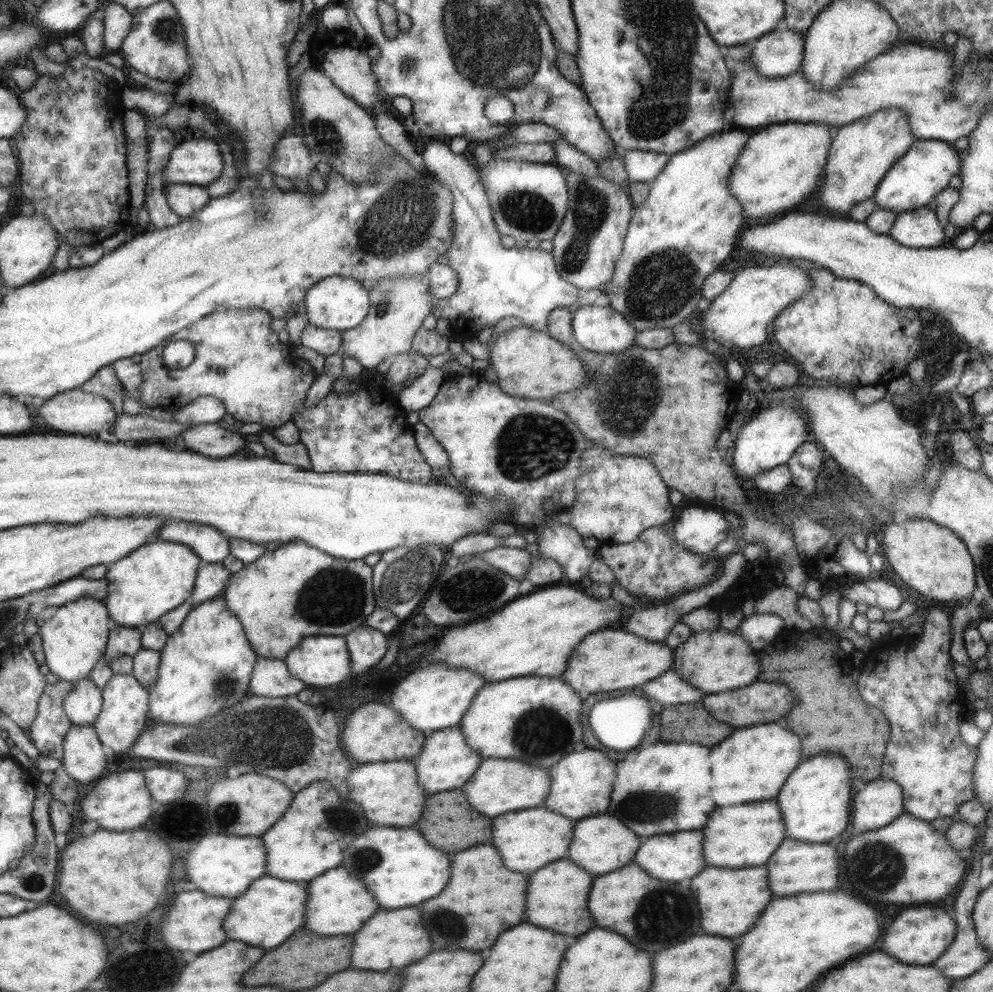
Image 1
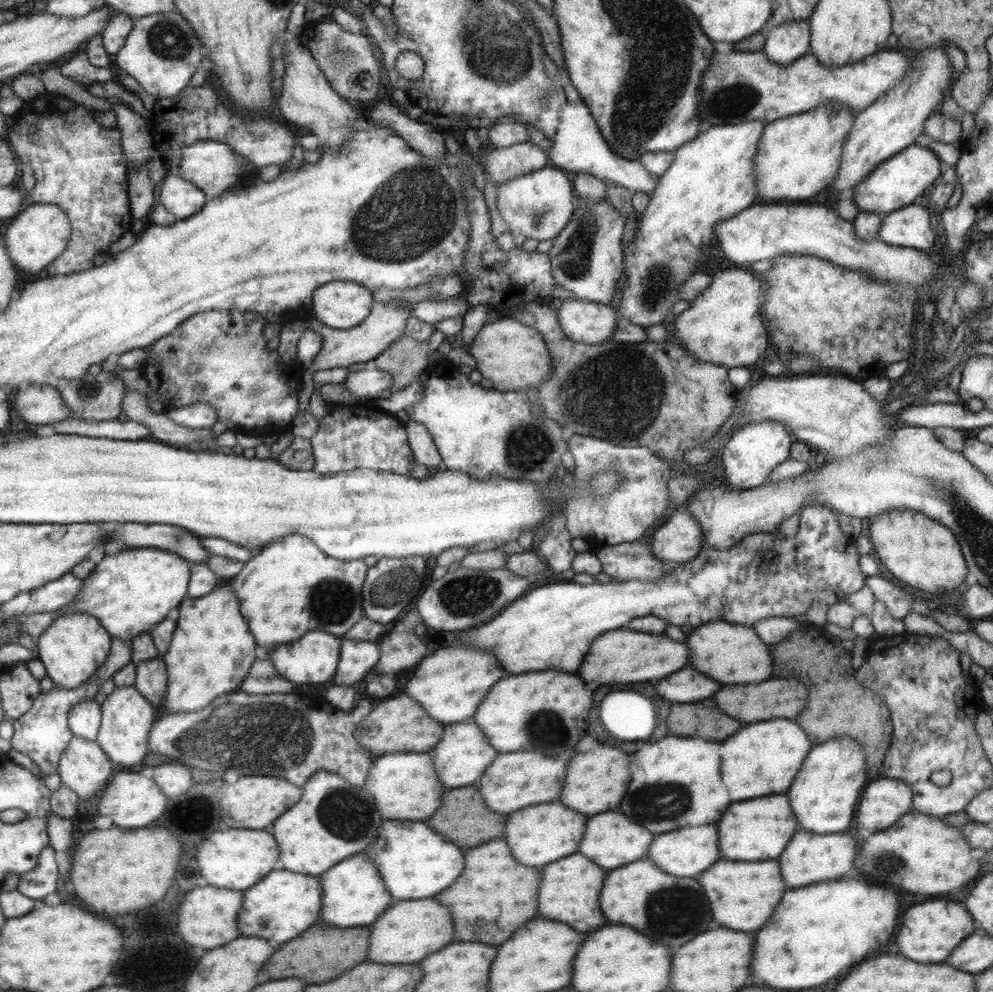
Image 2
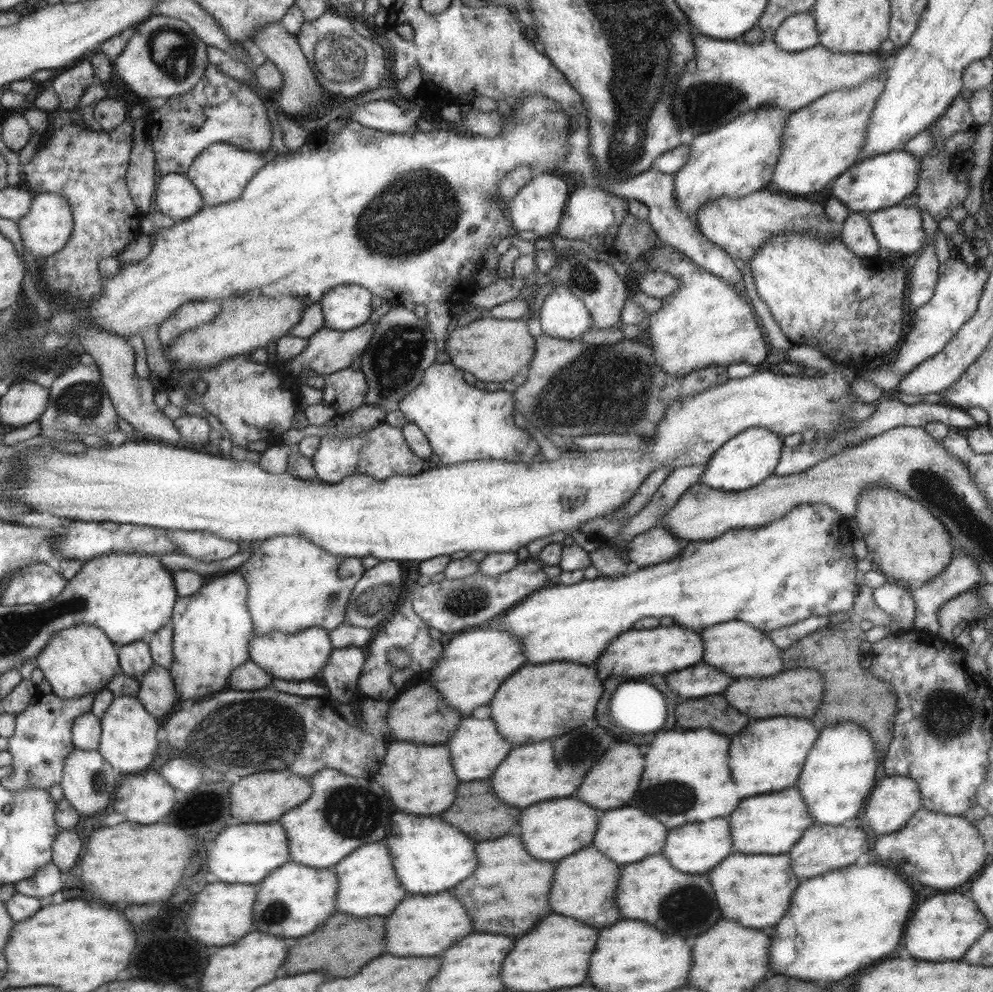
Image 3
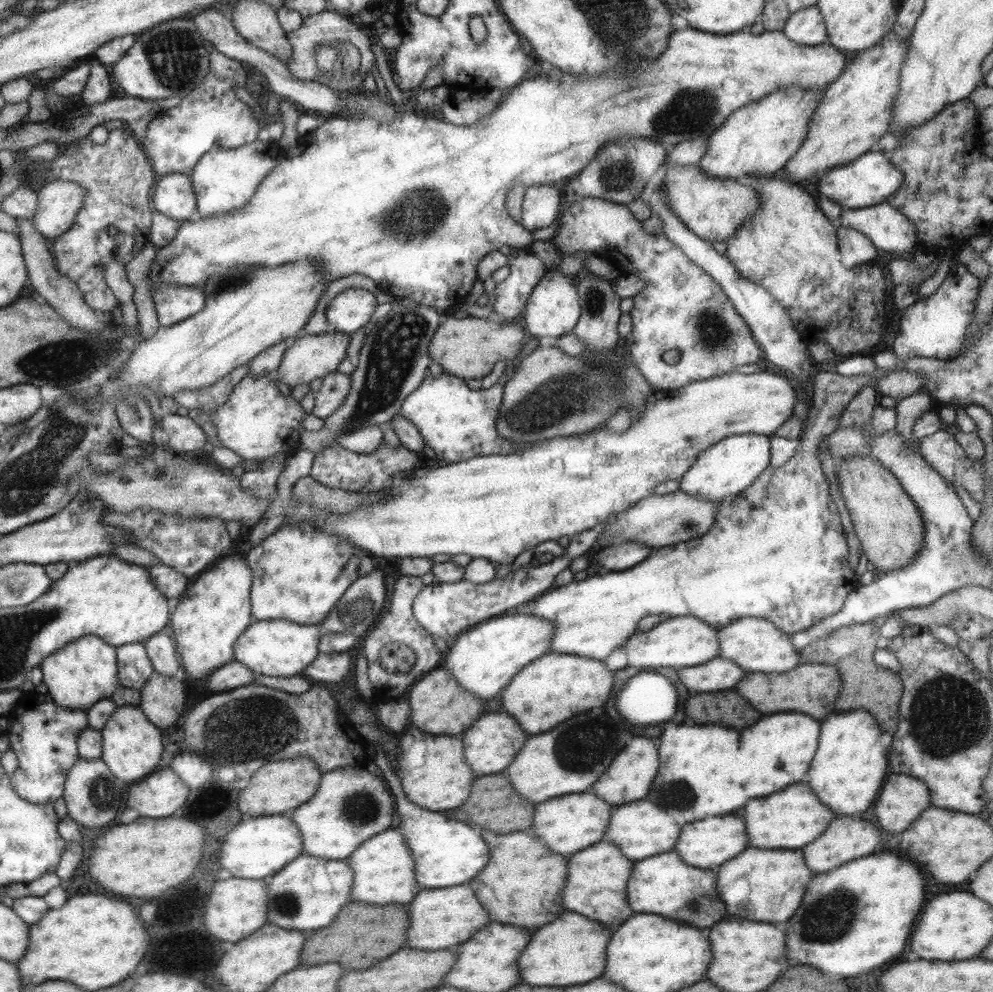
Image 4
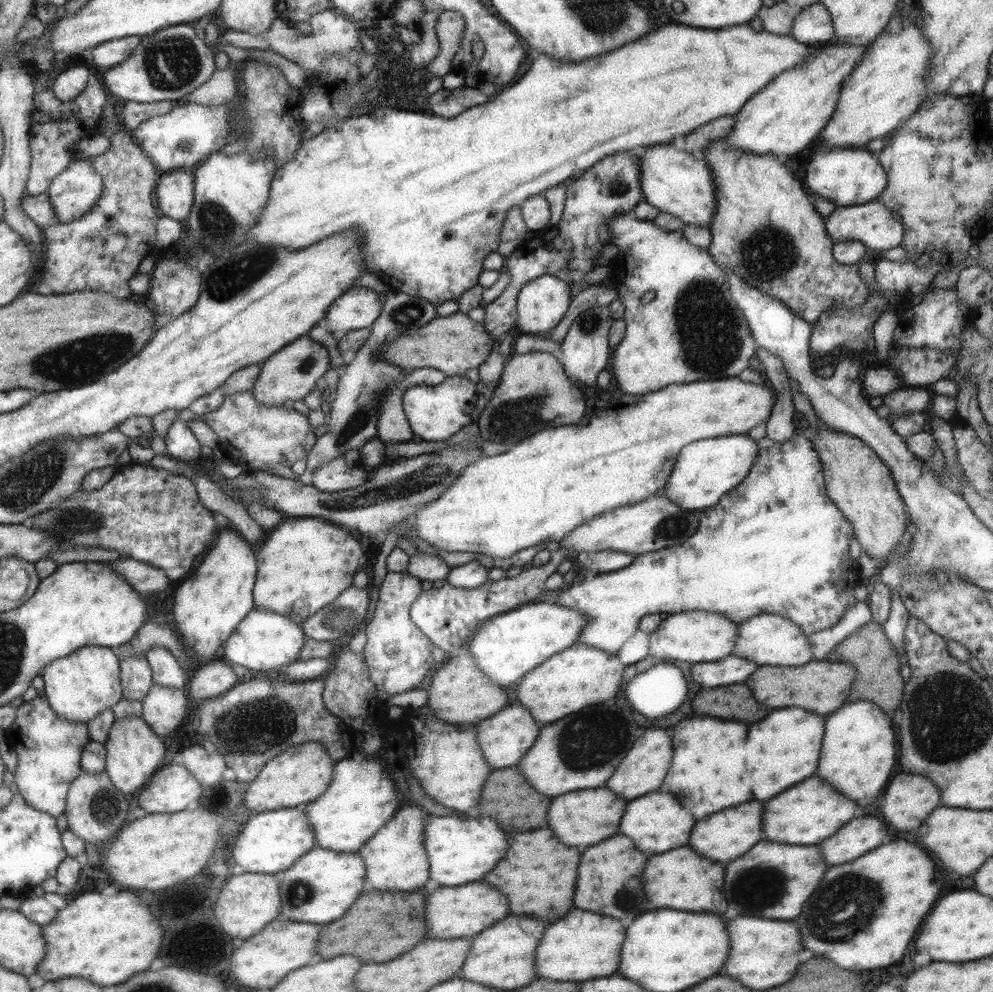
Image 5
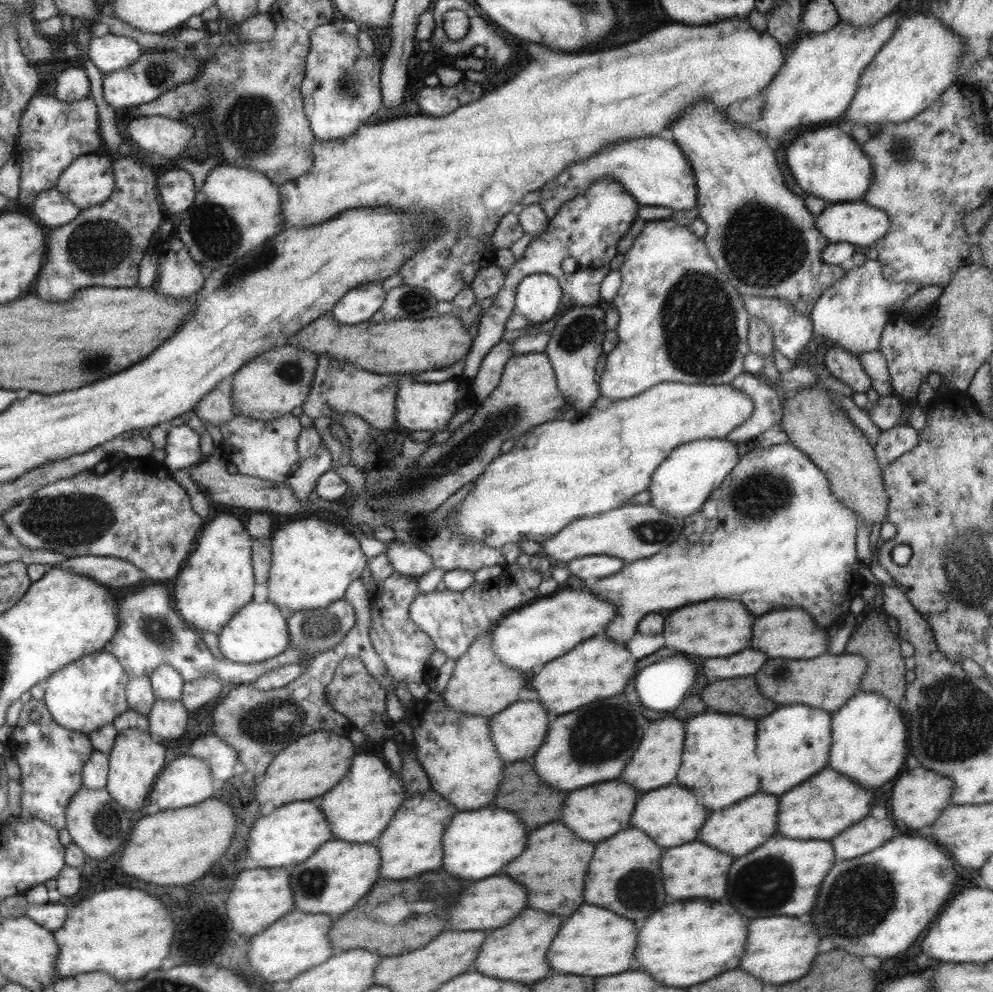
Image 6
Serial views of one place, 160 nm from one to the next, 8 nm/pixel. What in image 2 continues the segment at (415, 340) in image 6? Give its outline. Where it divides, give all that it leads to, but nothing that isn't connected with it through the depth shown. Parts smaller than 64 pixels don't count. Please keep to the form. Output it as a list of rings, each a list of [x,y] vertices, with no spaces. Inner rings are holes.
[[[501,315],[494,322],[485,323],[469,342],[466,352],[475,360],[477,372],[491,380],[493,389],[503,392],[536,388],[551,374],[550,356],[541,333],[509,316]]]

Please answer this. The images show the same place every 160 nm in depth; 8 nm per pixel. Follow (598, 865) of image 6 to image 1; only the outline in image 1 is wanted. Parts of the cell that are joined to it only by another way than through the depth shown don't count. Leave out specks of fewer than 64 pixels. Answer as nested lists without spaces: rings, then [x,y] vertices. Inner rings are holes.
[[[557,860],[549,866],[539,868],[527,882],[527,902],[525,916],[527,922],[543,926],[561,934],[579,936],[593,928],[594,918],[587,906],[587,892],[593,884],[593,875],[571,860]]]

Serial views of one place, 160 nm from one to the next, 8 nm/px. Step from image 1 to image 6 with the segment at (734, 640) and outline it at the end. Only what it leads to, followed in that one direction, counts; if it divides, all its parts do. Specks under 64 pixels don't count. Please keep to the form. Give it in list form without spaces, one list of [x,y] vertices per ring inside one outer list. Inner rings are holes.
[[[799,607],[775,609],[754,617],[751,648],[767,654],[769,658],[815,658],[827,650],[828,627],[815,626],[813,617]]]

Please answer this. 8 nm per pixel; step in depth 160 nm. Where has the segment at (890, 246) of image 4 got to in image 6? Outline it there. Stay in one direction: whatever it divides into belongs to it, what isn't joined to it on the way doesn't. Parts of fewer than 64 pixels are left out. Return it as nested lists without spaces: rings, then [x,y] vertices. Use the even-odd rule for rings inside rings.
[[[861,200],[844,203],[830,203],[816,216],[816,228],[829,243],[848,242],[857,246],[872,246],[875,239],[887,233],[889,219],[878,208],[873,208]]]

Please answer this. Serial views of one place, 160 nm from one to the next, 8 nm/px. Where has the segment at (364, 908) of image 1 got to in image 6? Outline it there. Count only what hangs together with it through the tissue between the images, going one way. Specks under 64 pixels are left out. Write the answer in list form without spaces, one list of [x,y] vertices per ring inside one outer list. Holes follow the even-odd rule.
[[[434,790],[406,798],[375,841],[380,854],[378,878],[393,880],[413,878],[413,876],[417,878],[418,874],[425,873],[425,870],[441,867],[442,836],[454,814],[455,806]]]

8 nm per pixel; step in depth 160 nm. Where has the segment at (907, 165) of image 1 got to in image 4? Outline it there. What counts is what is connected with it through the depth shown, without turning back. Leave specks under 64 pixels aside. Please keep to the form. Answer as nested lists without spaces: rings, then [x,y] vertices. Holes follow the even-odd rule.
[[[876,148],[866,151],[859,158],[847,164],[832,166],[815,178],[817,190],[827,196],[829,200],[839,206],[849,209],[858,209],[882,203],[892,192],[898,189],[903,173],[885,159],[881,151]]]

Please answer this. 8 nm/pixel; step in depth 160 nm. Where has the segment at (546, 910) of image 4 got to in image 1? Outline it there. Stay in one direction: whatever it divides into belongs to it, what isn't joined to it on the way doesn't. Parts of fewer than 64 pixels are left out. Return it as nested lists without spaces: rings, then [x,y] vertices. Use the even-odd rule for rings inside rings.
[[[481,844],[461,850],[451,860],[451,878],[437,898],[421,904],[423,926],[433,934],[433,950],[437,948],[469,948],[485,950],[493,940],[523,920],[527,878],[503,866],[495,846]]]

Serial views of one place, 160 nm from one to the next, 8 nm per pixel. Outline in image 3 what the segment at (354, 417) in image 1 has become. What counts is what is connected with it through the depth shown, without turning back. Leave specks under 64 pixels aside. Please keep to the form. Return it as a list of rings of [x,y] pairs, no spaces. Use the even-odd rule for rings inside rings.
[[[385,422],[362,430],[355,436],[348,436],[346,432],[342,436],[323,436],[310,461],[318,480],[329,484],[335,484],[351,474],[367,474],[376,480],[385,480],[394,474],[413,476],[425,470],[425,459],[411,452],[402,430]]]

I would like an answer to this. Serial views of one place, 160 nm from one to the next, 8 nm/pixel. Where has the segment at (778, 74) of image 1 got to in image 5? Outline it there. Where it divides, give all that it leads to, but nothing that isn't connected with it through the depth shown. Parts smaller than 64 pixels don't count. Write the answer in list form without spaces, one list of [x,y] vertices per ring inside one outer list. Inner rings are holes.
[[[821,1],[802,9],[793,19],[790,35],[800,43],[827,42],[834,38],[834,28],[828,10]]]

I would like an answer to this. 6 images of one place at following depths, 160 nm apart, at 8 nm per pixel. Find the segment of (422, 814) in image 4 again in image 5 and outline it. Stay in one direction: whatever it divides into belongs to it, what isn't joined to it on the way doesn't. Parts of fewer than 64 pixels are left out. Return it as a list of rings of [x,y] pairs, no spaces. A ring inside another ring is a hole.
[[[429,814],[426,816],[426,823],[424,828],[424,847],[427,853],[429,863],[429,876],[431,882],[439,882],[441,886],[461,886],[467,882],[475,882],[481,880],[507,852],[509,840],[507,834],[499,826],[499,823],[490,816],[479,815],[477,818],[461,816],[437,816]]]

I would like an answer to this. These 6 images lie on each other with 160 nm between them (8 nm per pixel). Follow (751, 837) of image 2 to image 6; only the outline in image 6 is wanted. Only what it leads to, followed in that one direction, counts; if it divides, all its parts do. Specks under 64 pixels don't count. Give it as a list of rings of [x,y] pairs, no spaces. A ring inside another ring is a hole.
[[[828,766],[779,798],[777,833],[799,840],[831,840],[835,834],[867,816],[875,804],[873,790],[867,790],[867,787]]]

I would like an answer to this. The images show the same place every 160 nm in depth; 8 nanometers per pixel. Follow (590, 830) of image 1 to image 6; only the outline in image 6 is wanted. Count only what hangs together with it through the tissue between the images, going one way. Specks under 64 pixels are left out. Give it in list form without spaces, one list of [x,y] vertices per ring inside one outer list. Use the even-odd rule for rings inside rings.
[[[669,784],[669,786],[641,794],[643,796],[635,804],[630,823],[648,834],[656,845],[669,848],[700,840],[700,828],[709,812],[703,806],[699,806],[699,802],[695,800],[695,796],[689,790],[685,790],[679,784]]]

